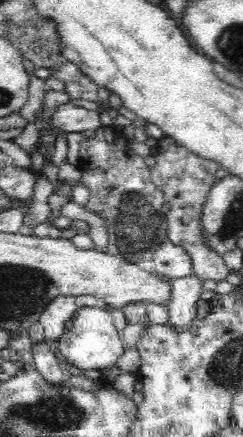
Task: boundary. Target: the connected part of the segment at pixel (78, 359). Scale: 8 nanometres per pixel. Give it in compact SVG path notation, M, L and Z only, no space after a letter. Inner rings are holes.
M78 307L67 322L65 331L54 343L59 358L67 359L69 364L79 369L98 371L114 367L118 357L125 351L125 346L121 331L113 323L113 315L105 307Z

